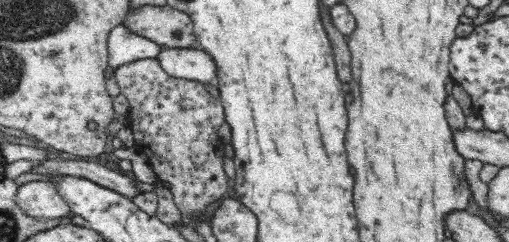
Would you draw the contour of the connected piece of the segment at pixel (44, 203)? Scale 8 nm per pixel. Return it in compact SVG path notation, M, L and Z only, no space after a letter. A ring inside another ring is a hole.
M38 179L37 182L27 182L20 186L18 194L16 201L19 207L34 218L63 219L70 211L64 196L50 181Z

